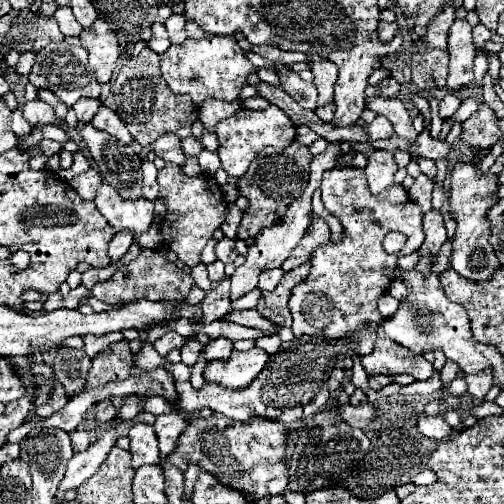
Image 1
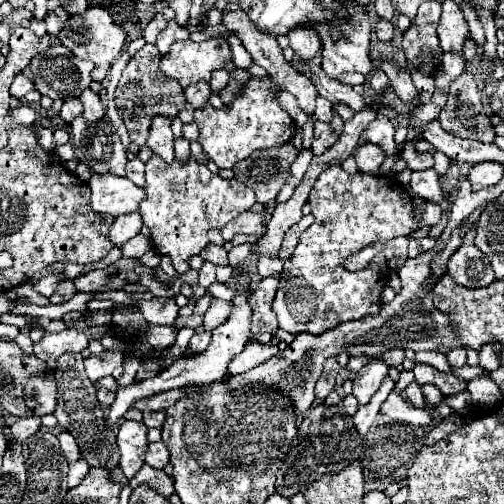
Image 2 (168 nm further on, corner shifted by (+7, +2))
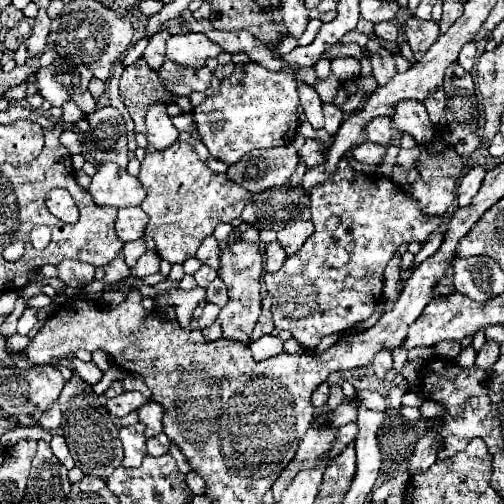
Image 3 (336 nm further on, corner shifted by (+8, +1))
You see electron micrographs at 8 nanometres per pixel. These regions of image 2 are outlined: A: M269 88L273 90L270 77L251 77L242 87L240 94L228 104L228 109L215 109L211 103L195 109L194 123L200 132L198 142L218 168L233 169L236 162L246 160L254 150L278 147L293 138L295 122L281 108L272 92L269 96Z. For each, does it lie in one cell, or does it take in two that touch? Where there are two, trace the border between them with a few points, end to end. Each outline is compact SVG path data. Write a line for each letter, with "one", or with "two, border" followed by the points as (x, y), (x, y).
A: one

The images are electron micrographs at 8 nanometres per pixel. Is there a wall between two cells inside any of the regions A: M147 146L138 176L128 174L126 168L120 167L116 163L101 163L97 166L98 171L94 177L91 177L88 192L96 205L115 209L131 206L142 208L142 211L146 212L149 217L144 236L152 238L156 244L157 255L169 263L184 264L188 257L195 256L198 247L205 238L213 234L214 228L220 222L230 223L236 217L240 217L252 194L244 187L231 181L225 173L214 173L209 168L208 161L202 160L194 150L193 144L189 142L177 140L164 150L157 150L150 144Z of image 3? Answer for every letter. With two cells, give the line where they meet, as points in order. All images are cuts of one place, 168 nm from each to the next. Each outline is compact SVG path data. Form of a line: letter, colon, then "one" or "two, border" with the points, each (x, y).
A: two, border (137, 176), (137, 180), (145, 190), (145, 195), (139, 206)

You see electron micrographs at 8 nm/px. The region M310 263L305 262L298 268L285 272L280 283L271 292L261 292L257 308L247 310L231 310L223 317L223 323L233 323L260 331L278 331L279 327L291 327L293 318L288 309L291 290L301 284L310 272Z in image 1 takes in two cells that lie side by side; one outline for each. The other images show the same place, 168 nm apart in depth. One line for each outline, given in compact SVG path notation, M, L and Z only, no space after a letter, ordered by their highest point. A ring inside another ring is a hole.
M305 262L305 264L301 264L298 268L285 272L274 290L271 292L261 292L255 310L264 319L271 320L278 327L291 327L293 318L288 309L288 299L290 298L292 288L302 283L303 278L308 276L310 268L310 263Z
M255 309L247 310L231 310L223 317L223 323L233 323L250 328L257 328L260 331L278 331L277 324L273 324L271 320L264 319Z

